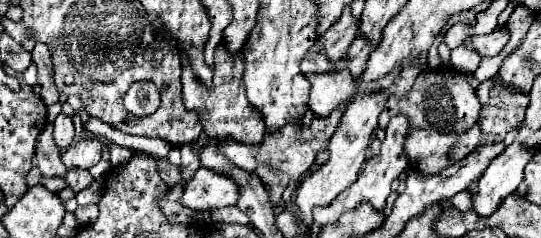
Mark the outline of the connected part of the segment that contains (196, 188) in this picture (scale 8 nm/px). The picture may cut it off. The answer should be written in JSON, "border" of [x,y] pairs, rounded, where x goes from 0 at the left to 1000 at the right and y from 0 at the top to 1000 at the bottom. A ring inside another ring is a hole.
{"border":[[[370,702],[359,727],[359,744],[348,761],[336,819],[336,853],[362,887],[407,878],[407,870],[436,861],[440,811],[444,811],[444,777],[429,744],[403,727],[396,710]]]}

